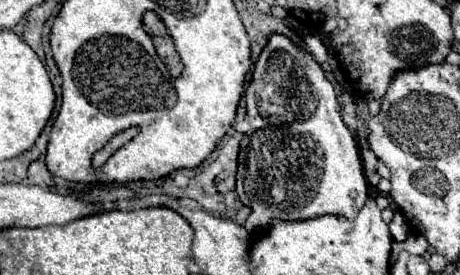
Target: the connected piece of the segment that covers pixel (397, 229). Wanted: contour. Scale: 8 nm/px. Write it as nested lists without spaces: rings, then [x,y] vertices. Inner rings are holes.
[[[400,211],[394,213],[394,219],[389,223],[389,231],[393,240],[396,242],[404,241],[411,233],[411,228],[406,217]]]

